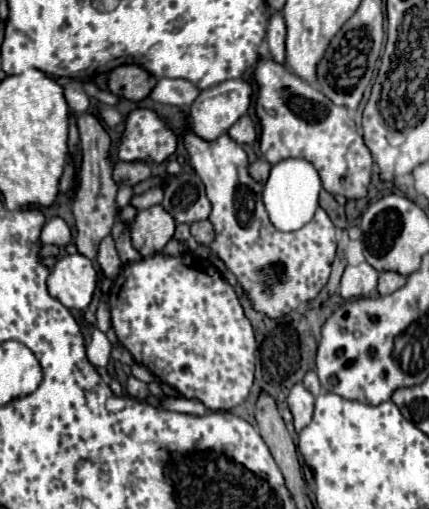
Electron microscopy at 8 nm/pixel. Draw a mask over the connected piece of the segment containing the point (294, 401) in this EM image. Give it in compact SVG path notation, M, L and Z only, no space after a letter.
M303 383L293 385L293 389L289 391L289 409L293 413L295 419L295 429L301 431L313 417L313 403L315 403L315 395L309 393L309 389L305 389Z

